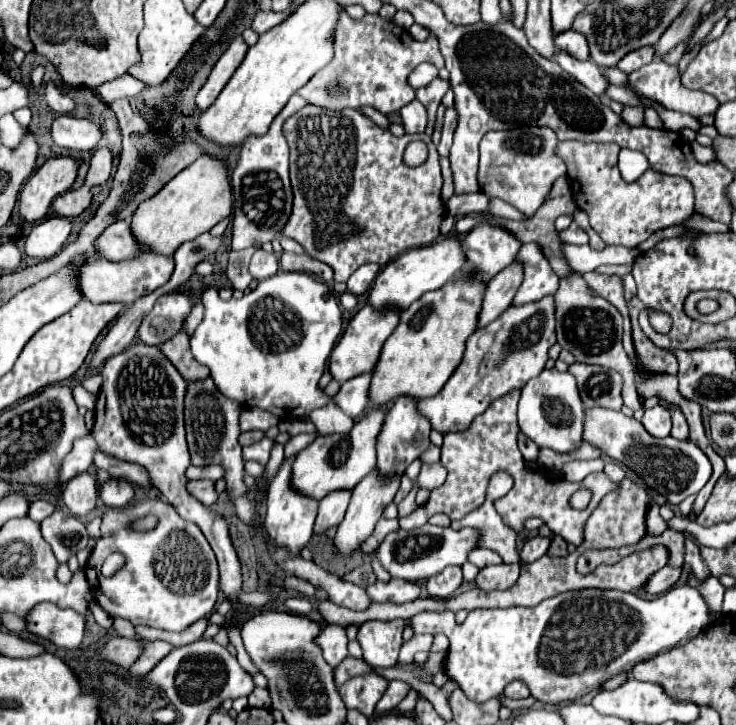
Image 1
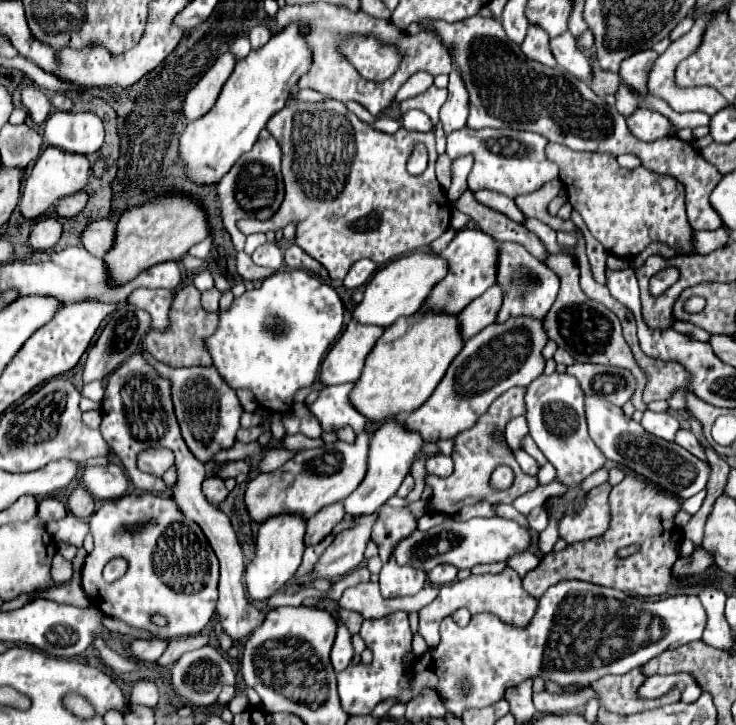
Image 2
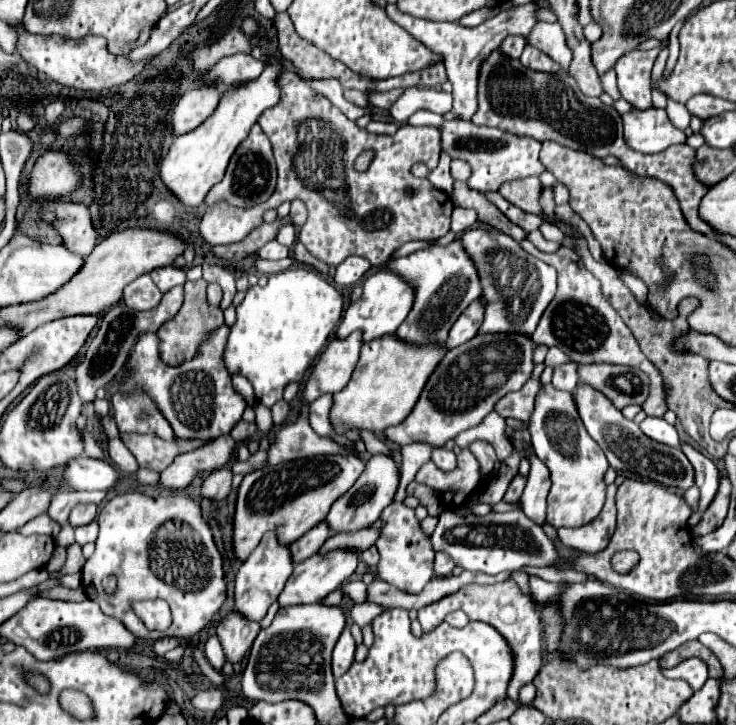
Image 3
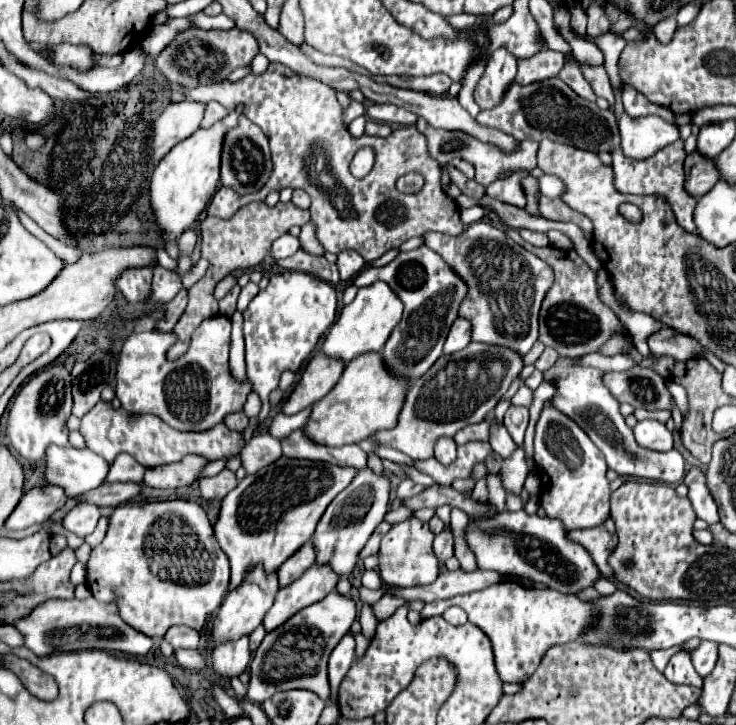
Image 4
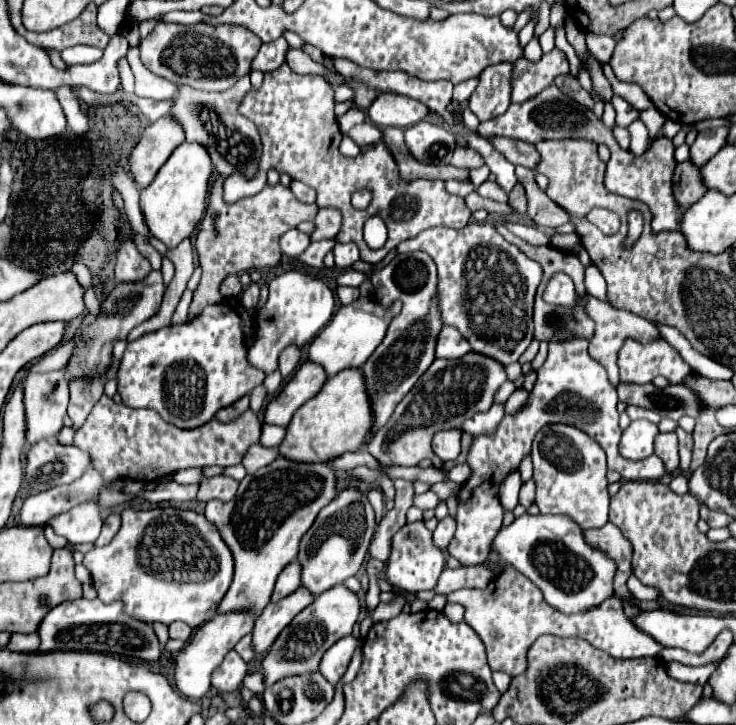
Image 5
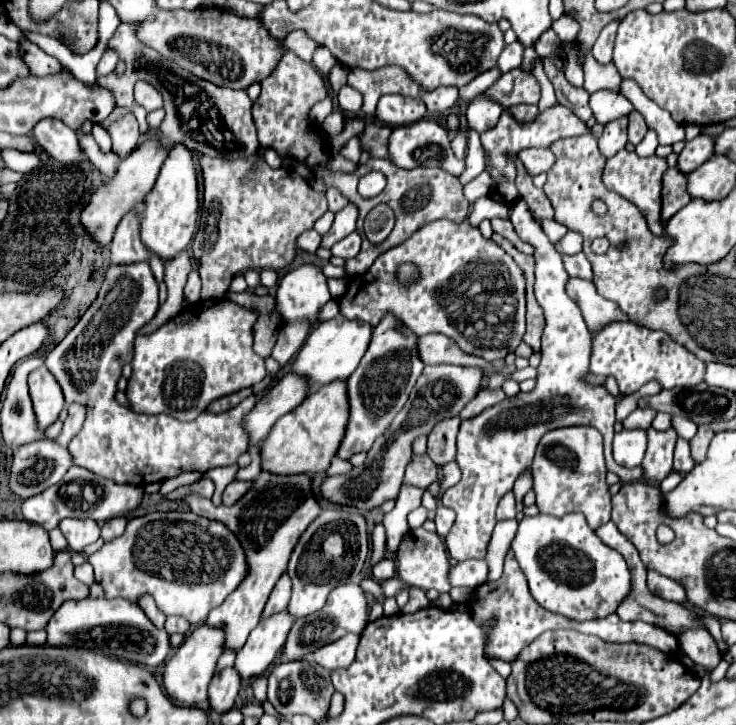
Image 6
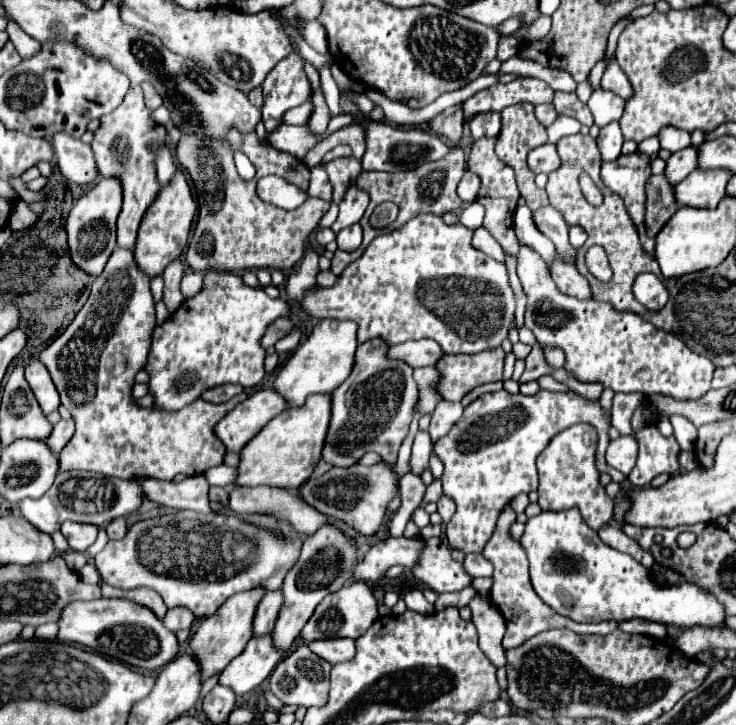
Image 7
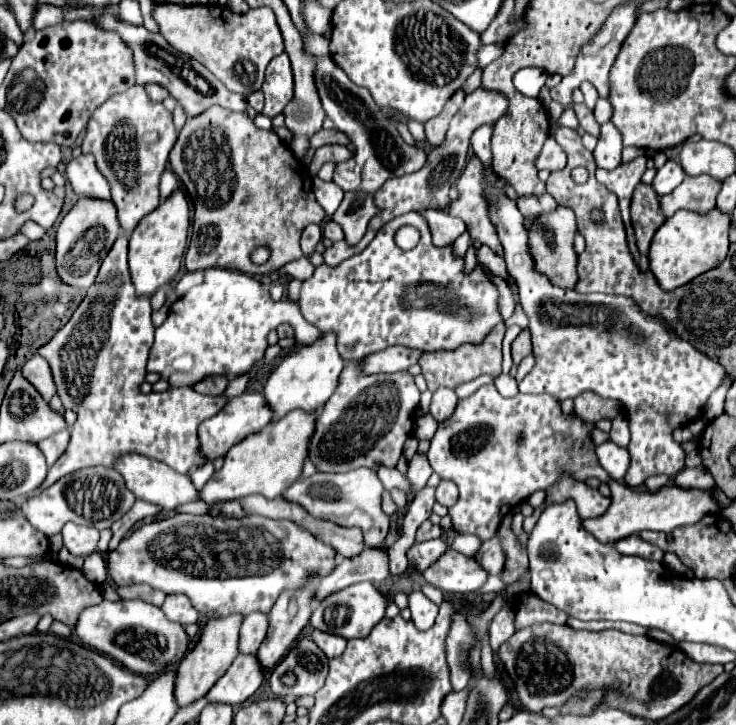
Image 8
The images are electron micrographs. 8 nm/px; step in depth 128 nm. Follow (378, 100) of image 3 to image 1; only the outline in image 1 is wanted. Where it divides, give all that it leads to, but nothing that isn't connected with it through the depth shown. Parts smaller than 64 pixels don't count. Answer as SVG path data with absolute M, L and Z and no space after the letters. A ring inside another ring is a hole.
M420 64L420 66L410 74L410 80L408 80L408 82L410 82L410 86L412 86L414 90L418 90L418 88L430 84L434 78L438 78L438 68L432 66L432 64Z

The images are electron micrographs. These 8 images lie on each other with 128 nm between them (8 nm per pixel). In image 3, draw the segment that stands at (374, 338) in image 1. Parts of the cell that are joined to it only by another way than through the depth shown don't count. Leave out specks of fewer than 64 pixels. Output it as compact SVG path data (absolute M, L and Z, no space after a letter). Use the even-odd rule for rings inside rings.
M360 330L352 332L344 340L340 340L340 338L330 340L330 344L320 354L318 362L314 364L314 368L310 372L302 398L306 402L312 402L322 394L340 392L340 388L344 388L352 378L352 372L356 368L362 346L364 346L364 340L362 340Z

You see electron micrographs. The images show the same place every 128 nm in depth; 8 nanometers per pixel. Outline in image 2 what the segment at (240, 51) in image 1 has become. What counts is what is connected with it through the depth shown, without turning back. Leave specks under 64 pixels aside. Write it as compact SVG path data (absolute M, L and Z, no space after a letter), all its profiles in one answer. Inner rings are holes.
M232 52L222 54L214 66L200 78L200 82L186 94L184 114L188 120L196 120L204 116L216 102L222 86L230 78L236 64L236 56Z

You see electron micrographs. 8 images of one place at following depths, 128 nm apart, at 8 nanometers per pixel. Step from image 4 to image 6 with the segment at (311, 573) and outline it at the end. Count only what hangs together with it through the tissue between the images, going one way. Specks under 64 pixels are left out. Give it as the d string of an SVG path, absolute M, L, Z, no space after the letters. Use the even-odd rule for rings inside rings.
M288 608L258 622L246 644L238 650L234 666L242 678L254 678L266 672L276 654L282 650L292 624L294 616L288 612Z

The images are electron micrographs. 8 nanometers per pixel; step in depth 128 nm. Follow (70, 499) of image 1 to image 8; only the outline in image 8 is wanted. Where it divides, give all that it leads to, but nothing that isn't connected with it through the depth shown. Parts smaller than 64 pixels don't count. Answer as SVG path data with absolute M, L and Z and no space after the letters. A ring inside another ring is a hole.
M68 522L62 528L62 536L64 536L64 546L70 550L70 554L88 556L96 550L96 542L100 534L92 526L78 526L78 524Z

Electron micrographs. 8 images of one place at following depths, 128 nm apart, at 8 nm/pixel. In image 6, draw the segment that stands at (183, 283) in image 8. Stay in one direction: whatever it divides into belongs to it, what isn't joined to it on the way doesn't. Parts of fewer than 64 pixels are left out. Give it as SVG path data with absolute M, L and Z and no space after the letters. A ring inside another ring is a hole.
M194 266L194 270L192 270L190 276L188 276L184 294L188 296L190 302L198 302L198 292L200 292L200 274L198 274L198 270L196 270L196 266Z

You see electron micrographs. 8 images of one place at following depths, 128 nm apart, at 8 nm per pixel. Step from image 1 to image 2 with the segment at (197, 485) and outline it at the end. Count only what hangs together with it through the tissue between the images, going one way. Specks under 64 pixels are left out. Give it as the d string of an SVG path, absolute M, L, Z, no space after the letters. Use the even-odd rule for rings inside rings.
M212 476L212 478L206 478L204 484L202 484L202 492L206 496L206 500L210 504L220 504L226 496L228 496L228 490L224 488L224 480Z

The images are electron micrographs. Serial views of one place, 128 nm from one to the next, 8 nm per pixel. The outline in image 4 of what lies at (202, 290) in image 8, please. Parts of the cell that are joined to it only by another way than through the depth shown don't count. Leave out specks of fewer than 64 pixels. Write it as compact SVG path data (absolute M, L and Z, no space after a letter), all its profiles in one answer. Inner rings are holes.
M214 316L204 320L192 334L190 350L174 360L168 362L164 356L164 336L174 336L174 332L140 332L132 334L118 358L116 366L116 398L122 402L122 408L128 412L142 412L142 414L154 414L162 418L168 426L184 432L204 432L214 428L216 424L224 422L224 418L232 412L240 412L250 388L250 382L236 382L228 368L228 348L230 348L230 318L228 316Z

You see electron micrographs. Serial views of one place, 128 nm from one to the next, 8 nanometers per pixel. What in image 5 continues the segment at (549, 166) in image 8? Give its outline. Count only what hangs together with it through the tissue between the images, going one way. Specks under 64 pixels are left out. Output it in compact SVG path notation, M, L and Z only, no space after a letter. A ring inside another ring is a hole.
M492 136L488 138L488 142L500 152L504 154L504 158L508 162L512 162L514 166L526 166L530 170L534 170L538 152L534 148L534 144L522 142L522 140L514 140L514 138L506 138L506 136Z

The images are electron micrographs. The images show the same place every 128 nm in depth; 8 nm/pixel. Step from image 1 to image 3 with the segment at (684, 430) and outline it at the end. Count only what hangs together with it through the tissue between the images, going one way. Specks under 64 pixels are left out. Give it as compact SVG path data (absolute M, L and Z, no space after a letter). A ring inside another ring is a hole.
M682 444L680 448L696 468L696 486L700 488L700 512L704 512L718 490L720 472L716 464L710 458L706 458L700 450L696 450L692 444Z

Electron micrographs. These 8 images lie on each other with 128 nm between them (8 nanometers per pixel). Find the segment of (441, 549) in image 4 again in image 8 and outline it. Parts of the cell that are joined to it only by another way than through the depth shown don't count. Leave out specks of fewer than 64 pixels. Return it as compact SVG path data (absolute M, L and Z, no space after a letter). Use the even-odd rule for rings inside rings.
M442 480L436 488L436 502L446 506L446 508L452 508L458 500L458 488L456 484L452 484L450 480Z

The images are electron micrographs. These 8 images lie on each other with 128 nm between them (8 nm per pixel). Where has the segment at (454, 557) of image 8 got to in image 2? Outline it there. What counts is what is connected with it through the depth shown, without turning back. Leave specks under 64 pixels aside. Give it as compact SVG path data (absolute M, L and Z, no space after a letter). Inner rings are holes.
M384 504L372 528L372 540L378 544L380 556L392 556L392 544L408 536L408 532L414 532L414 528L416 516L412 516L408 508L390 508L388 504ZM396 560L384 562L380 570L380 592L384 598L412 596L426 584L426 574L408 566L398 566Z

